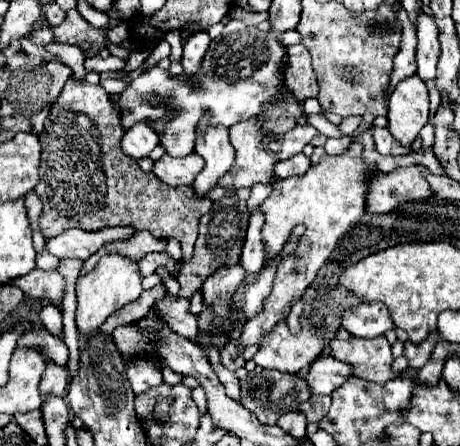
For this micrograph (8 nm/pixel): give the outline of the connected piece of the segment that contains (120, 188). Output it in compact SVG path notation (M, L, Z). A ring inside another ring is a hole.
M70 77L52 105L46 119L44 131L38 135L42 145L42 165L40 181L34 187L40 201L44 203L40 213L40 233L50 239L66 229L78 227L86 231L106 229L106 227L134 227L136 231L150 231L158 239L178 239L182 243L182 261L192 257L192 249L198 237L198 221L210 211L210 199L196 199L192 187L168 187L154 173L144 173L134 159L124 155L120 141L124 131L120 131L120 113L112 103L112 97L104 87L90 85L84 79Z

